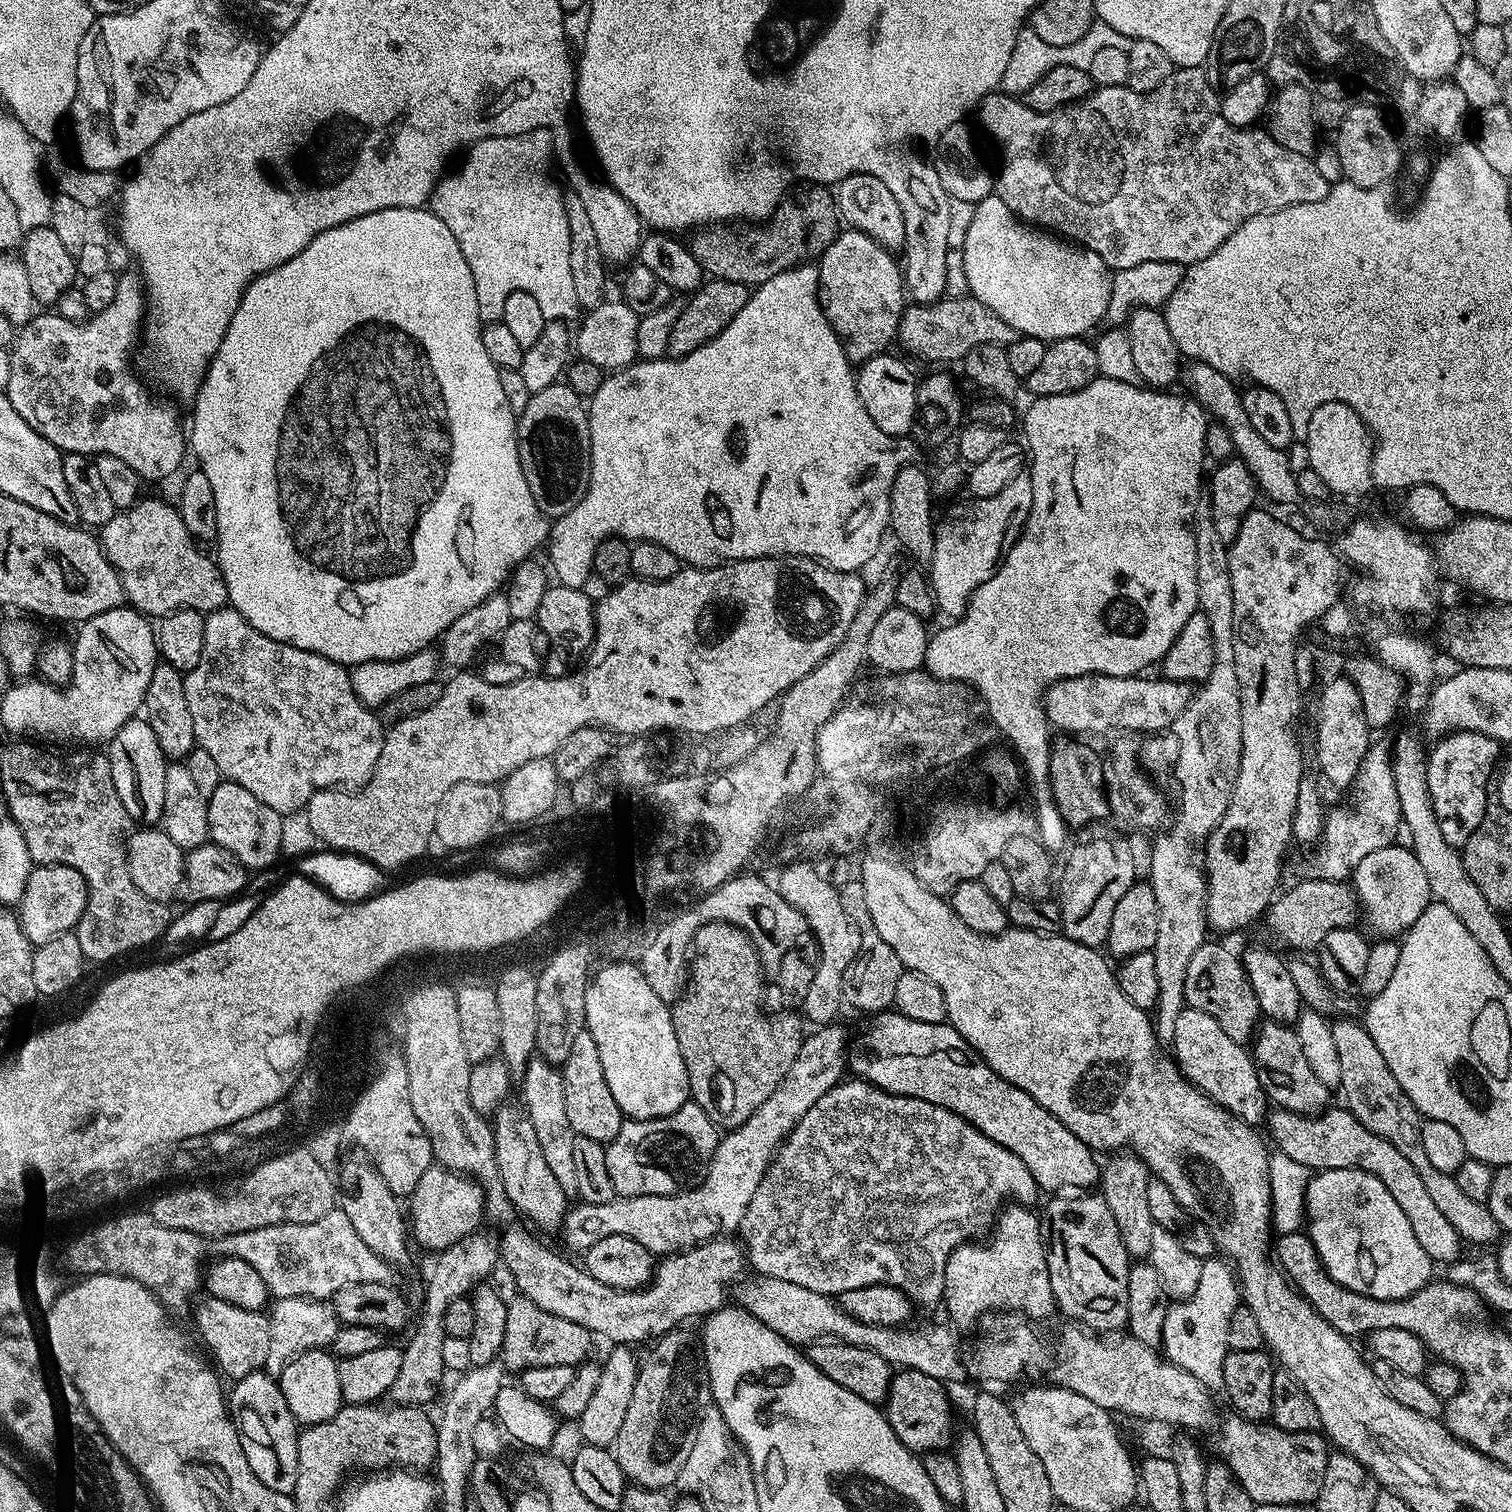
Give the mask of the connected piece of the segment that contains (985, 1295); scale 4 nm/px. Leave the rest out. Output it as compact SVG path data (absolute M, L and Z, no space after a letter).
M1013 1203L999 1213L987 1237L988 1244L969 1242L952 1251L946 1264L943 1303L948 1304L953 1325L972 1324L983 1312L995 1308L1025 1312L1032 1322L1041 1322L1057 1311L1054 1290L1050 1290L1046 1232L1041 1217L1039 1220L1032 1211L1031 1207Z

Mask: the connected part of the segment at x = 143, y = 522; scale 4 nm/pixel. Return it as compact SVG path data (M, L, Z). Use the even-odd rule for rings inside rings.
M141 498L131 508L117 511L110 522L103 524L98 530L98 539L106 558L120 576L127 603L147 617L168 616L179 608L193 608L196 612L207 614L228 604L226 582L220 573L219 564L209 553L207 556L200 552L201 545L192 537L190 530L186 530L186 522L182 522L179 507L175 503Z

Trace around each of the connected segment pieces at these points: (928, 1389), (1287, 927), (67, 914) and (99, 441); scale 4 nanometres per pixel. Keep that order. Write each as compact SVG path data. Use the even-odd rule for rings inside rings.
M905 1368L893 1375L882 1411L888 1417L894 1434L912 1452L939 1452L953 1443L952 1400L944 1388L947 1388L945 1381L930 1378L930 1374L922 1374L922 1370Z
M1307 878L1293 886L1289 892L1281 891L1273 899L1267 913L1268 928L1288 948L1300 954L1308 954L1312 948L1319 949L1320 943L1332 930L1351 928L1358 920L1358 901L1351 883L1342 880L1317 880Z
M42 864L33 867L18 905L20 929L32 946L50 942L50 938L58 938L63 932L75 929L86 910L87 901L88 887L82 874L78 874L78 870L61 864Z
M139 271L120 272L116 282L116 297L114 302L110 302L110 306L106 306L106 310L101 312L93 312L87 320L80 322L70 322L70 318L62 318L55 314L43 316L37 314L32 317L29 324L23 325L17 331L15 340L12 341L10 349L12 357L10 358L10 382L7 386L8 397L14 405L14 410L18 410L18 414L22 414L22 418L26 418L26 422L30 422L30 426L34 426L34 430L38 430L38 434L42 434L42 438L46 438L55 448L59 448L61 453L77 452L83 456L113 456L114 458L122 458L122 462L126 462L126 466L130 466L130 470L134 470L140 476L141 481L148 480L164 480L167 476L172 476L180 468L180 463L184 460L184 452L186 456L186 428L180 425L180 412L172 404L152 404L152 400L148 397L148 392L144 389L144 384L138 377L132 373L132 347L138 344L142 336L142 325L146 320L146 293L144 290L144 282Z

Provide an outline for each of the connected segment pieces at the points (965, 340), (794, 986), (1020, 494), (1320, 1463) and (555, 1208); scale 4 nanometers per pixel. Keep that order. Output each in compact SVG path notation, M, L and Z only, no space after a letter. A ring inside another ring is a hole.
M960 294L957 300L941 298L934 304L909 303L900 319L898 333L899 343L904 343L908 352L921 356L924 360L956 360L963 361L970 350L979 344L1009 345L1018 339L1018 333L998 314L994 314L982 302L978 302L971 294Z
M737 874L718 886L713 892L699 897L700 920L721 920L738 926L754 942L760 956L760 967L767 979L772 980L784 992L796 998L803 997L810 982L814 982L816 964L820 960L820 947L810 930L806 918L786 898L782 898L779 887L767 884L760 876Z
M1028 474L1015 476L1006 487L998 490L990 498L968 498L965 504L956 504L948 512L944 521L936 524L936 541L930 561L930 583L932 593L936 599L937 609L945 612L948 618L959 618L968 609L969 600L972 595L992 577L996 571L1006 549L1019 538L1024 531L1024 524L1028 521L1030 506L1032 505L1032 477Z
M1228 1414L1224 1421L1219 1421L1218 1429L1220 1433L1216 1436L1216 1453L1219 1459L1224 1461L1226 1466L1230 1466L1230 1470L1236 1475L1236 1480L1242 1486L1242 1490L1246 1490L1246 1494L1250 1494L1253 1504L1312 1504L1318 1498L1318 1494L1322 1490L1322 1478L1326 1474L1326 1462L1330 1455L1330 1444L1327 1439L1319 1431L1315 1432L1287 1432L1281 1428L1277 1428L1271 1422L1257 1422L1248 1420L1245 1416L1239 1414Z
M500 1107L494 1114L492 1124L494 1150L498 1162L498 1174L502 1178L502 1186L506 1190L506 1198L510 1198L513 1209L520 1212L528 1220L533 1220L540 1228L552 1232L564 1223L564 1213L570 1207L570 1196L558 1186L554 1174L550 1174L550 1166L546 1166L546 1158L542 1155L542 1146L538 1146L538 1134L534 1134L534 1126L530 1126L528 1113L523 1107Z

